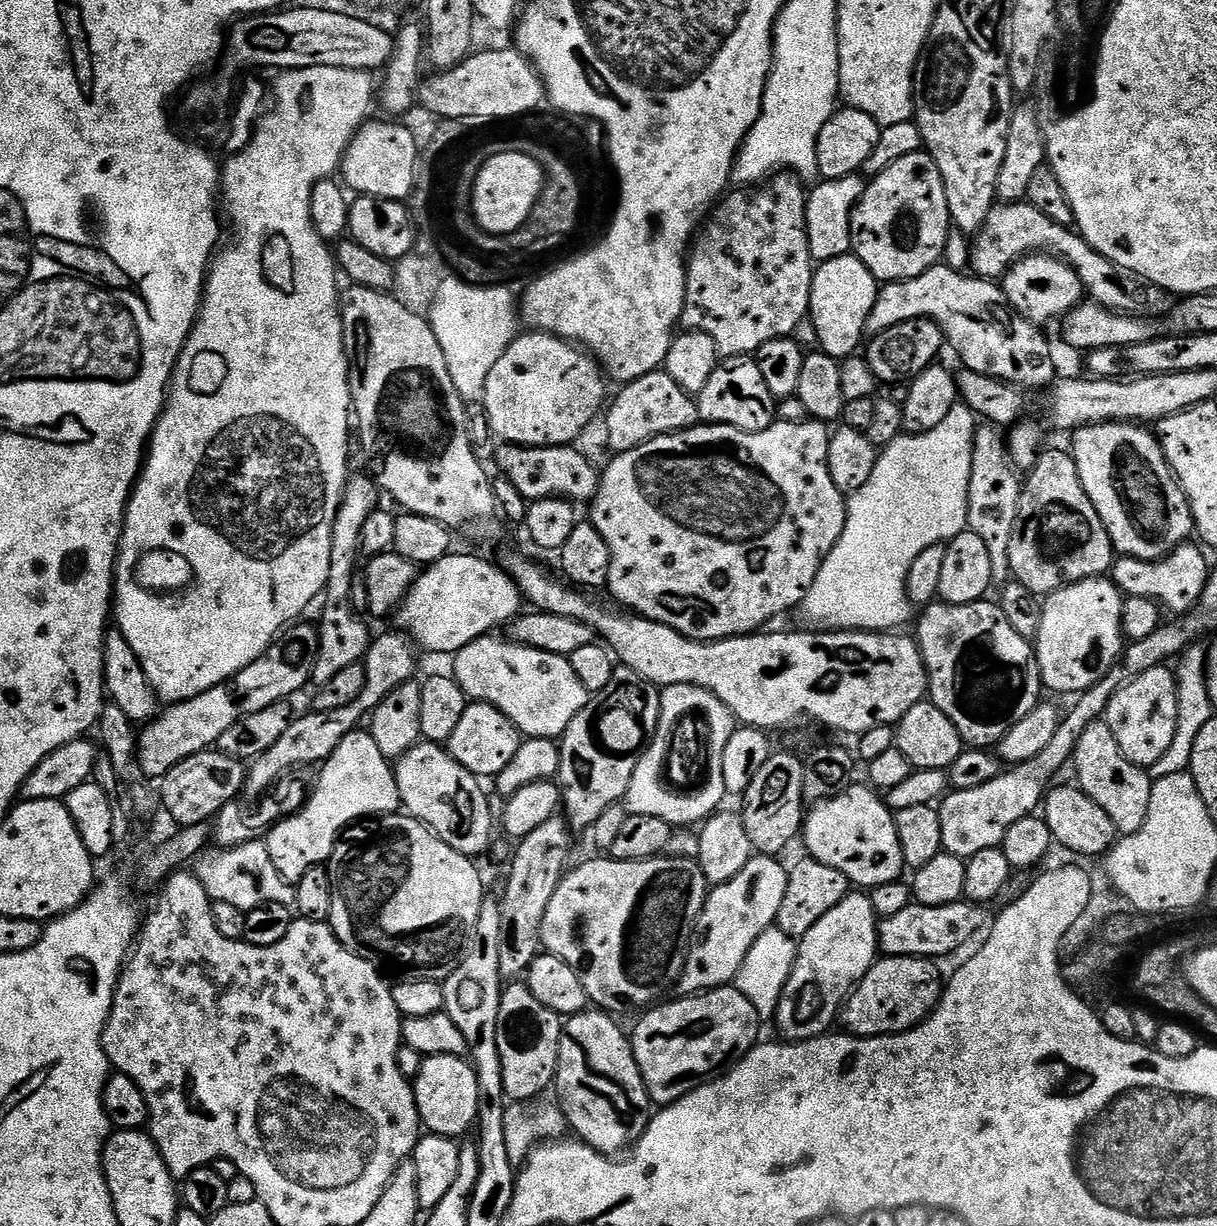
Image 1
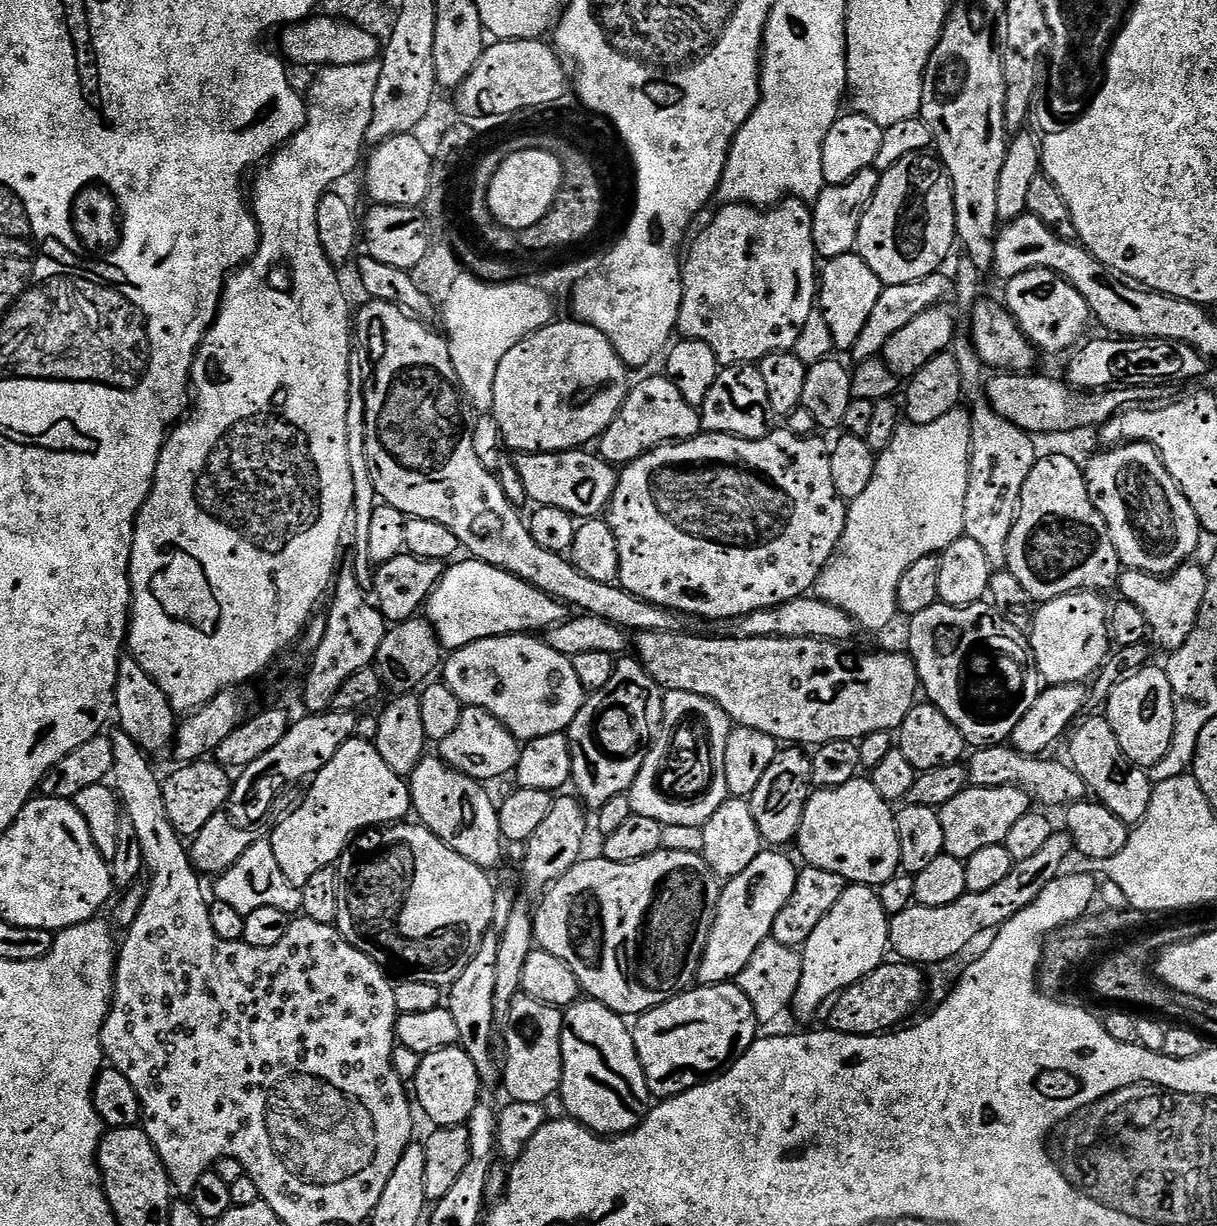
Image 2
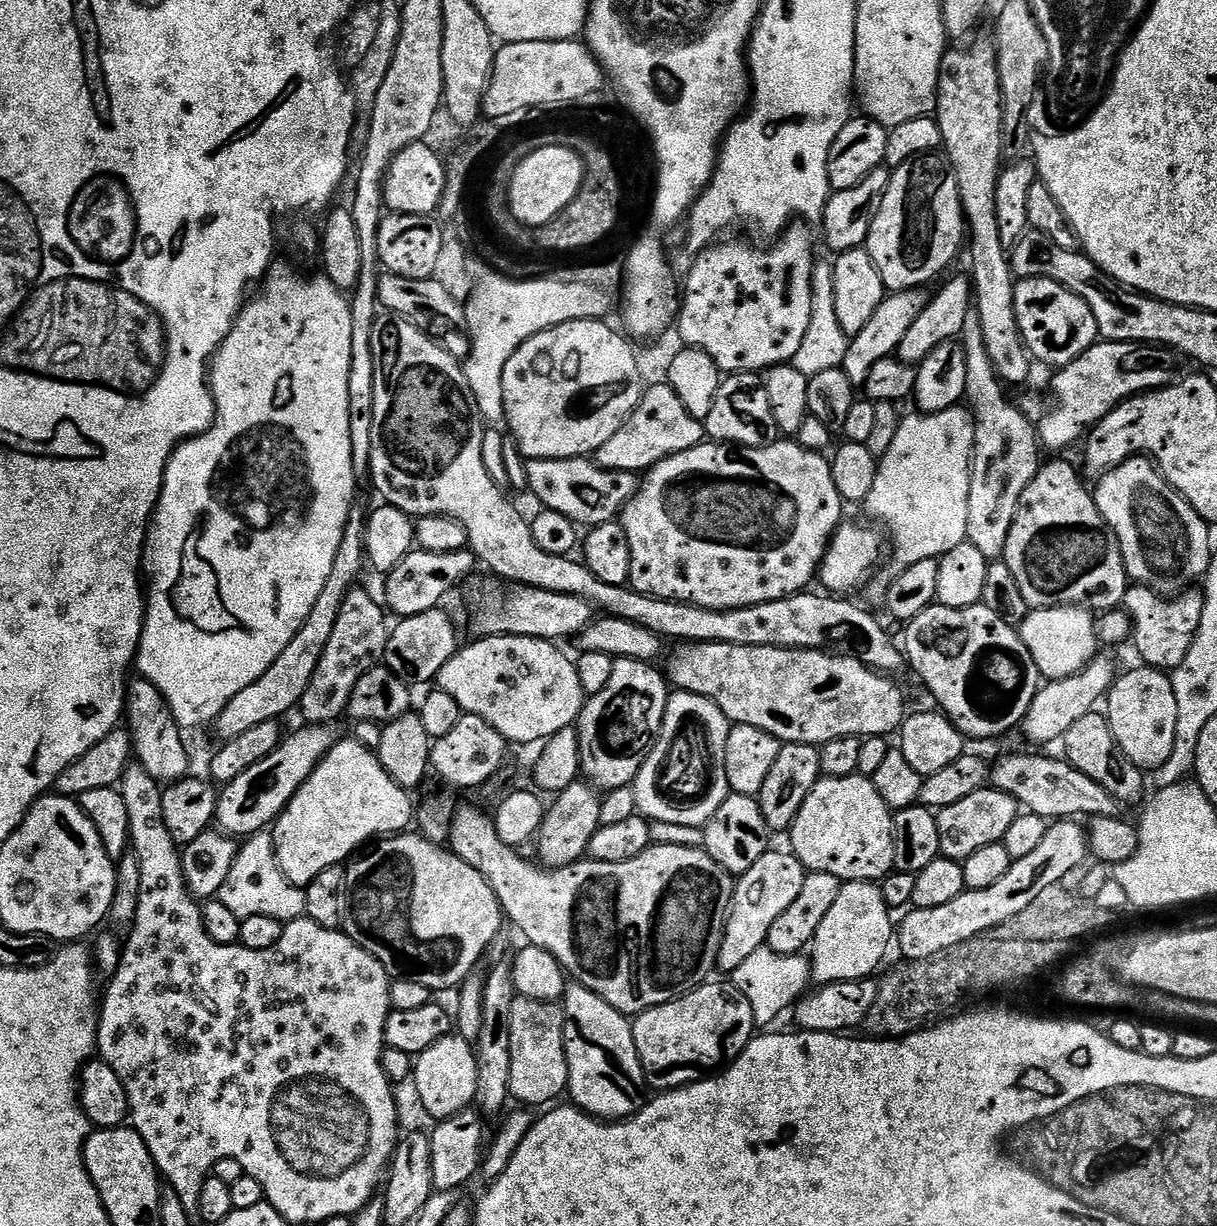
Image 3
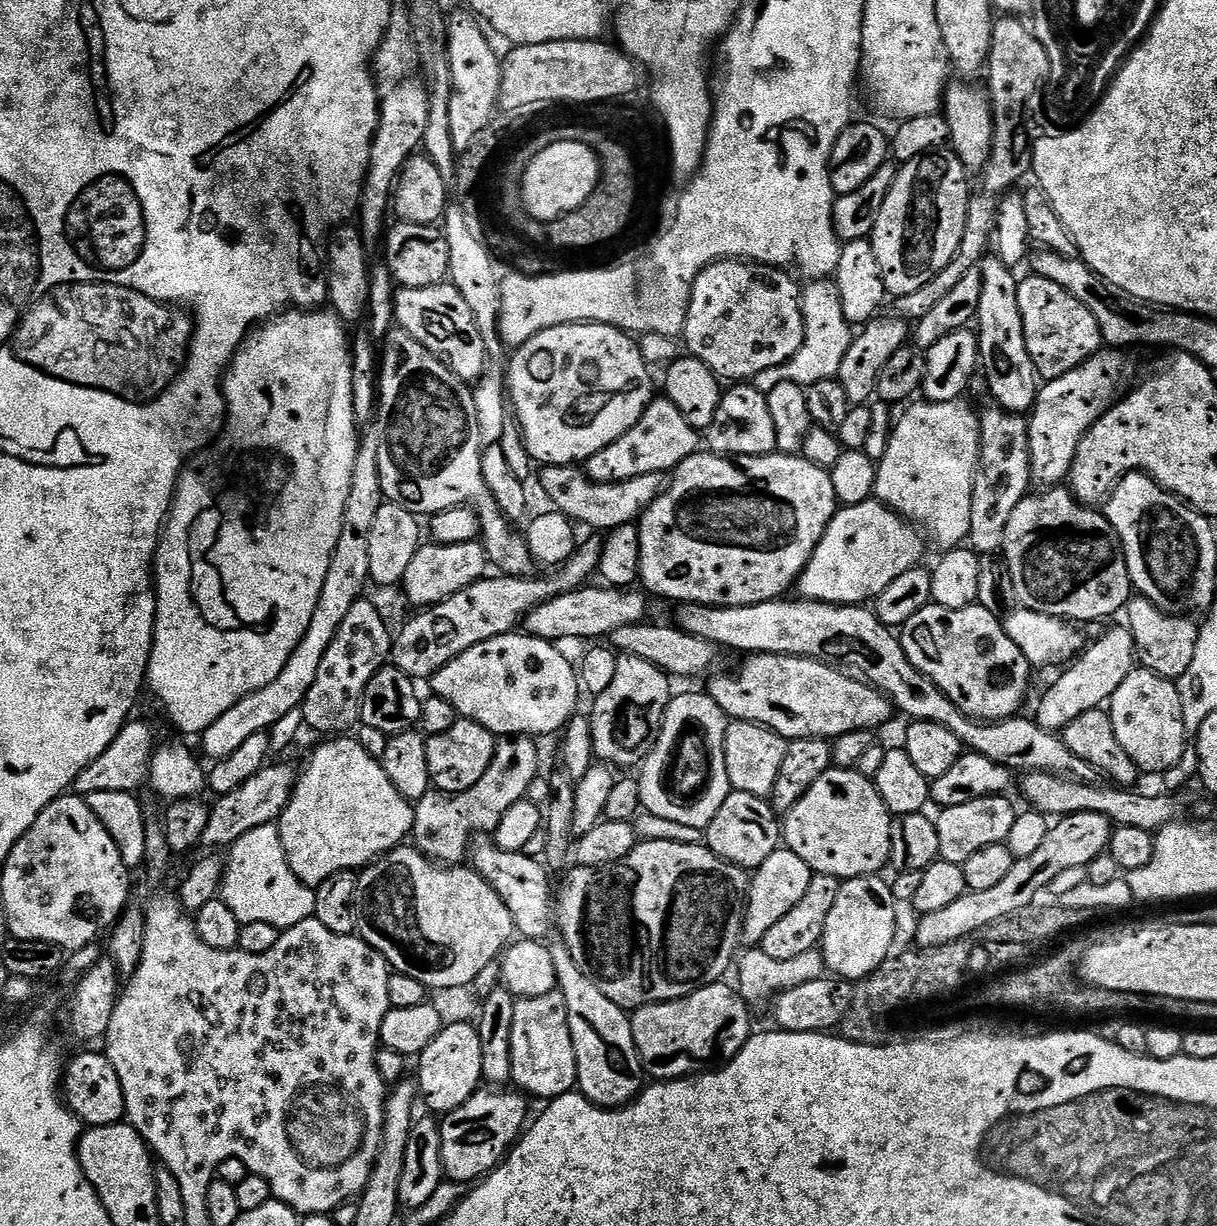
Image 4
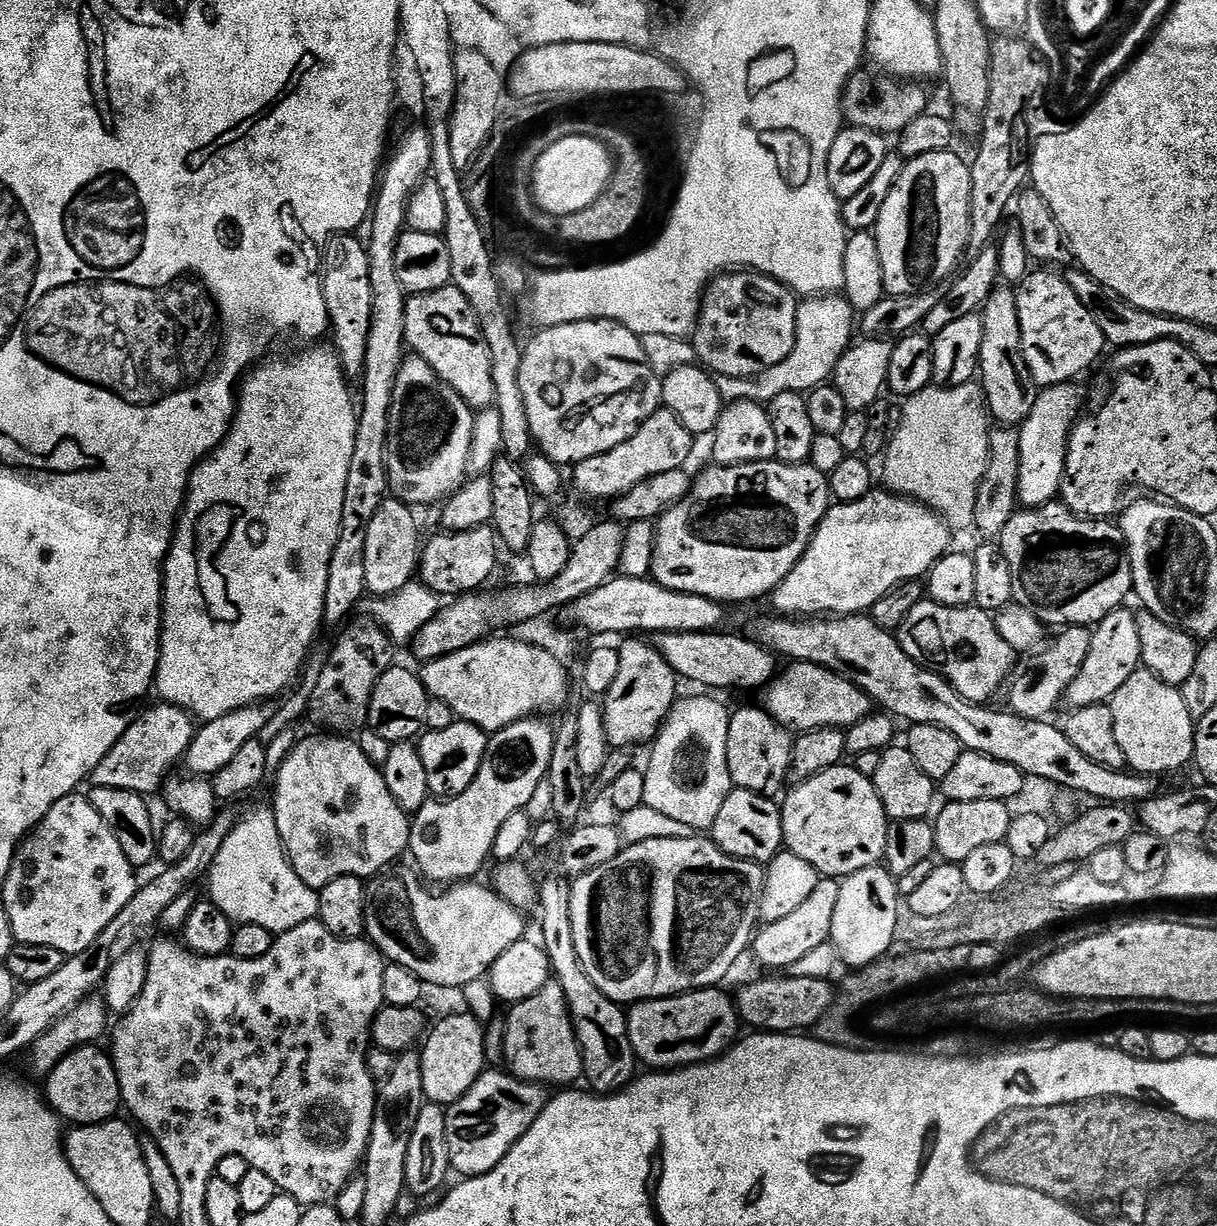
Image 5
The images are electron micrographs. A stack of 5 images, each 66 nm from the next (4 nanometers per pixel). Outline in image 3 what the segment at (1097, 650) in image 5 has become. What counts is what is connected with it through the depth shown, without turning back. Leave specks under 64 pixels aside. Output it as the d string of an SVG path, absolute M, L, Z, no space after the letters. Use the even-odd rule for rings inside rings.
M1104 654L1097 655L1095 660L1091 660L1081 672L1073 676L1067 676L1061 680L1047 681L1036 692L1034 702L1026 714L1022 725L1022 733L1032 744L1052 744L1063 741L1066 730L1078 722L1078 718L1083 718L1085 714L1090 714L1097 707L1096 704L1107 697L1112 685L1118 679L1118 671Z

